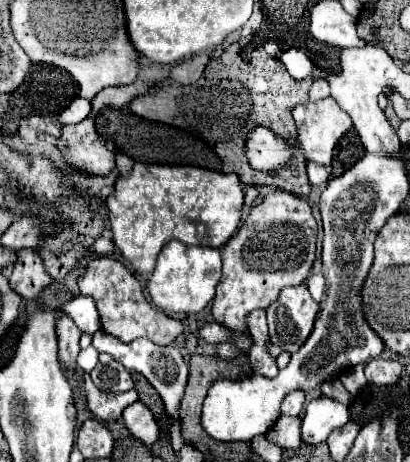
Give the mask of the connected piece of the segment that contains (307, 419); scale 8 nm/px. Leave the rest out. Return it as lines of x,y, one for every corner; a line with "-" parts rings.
321,395
319,399
311,399
301,417
301,437
309,445
317,445
329,437
329,433
337,427
343,427
349,421
349,407

